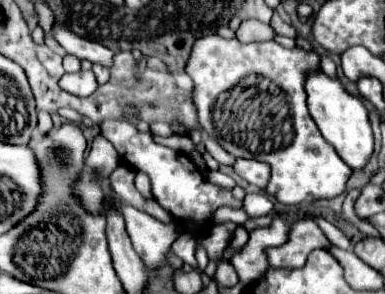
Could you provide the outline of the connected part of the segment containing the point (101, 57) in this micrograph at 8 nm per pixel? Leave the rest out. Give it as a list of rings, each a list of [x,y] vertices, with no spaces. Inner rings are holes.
[[[53,21],[53,37],[57,39],[57,43],[69,53],[75,55],[79,59],[89,59],[91,63],[101,63],[105,67],[111,67],[111,59],[113,53],[103,47],[97,41],[89,41],[85,37],[77,37],[77,33],[73,33],[71,29],[65,29],[65,25]]]

